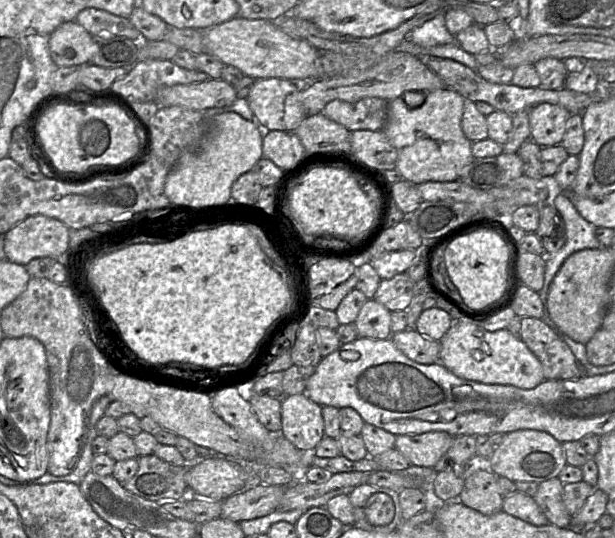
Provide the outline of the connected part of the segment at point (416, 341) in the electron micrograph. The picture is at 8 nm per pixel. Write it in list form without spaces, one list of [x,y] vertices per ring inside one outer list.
[[[416,329],[393,333],[391,339],[405,356],[417,363],[428,365],[439,361],[439,341],[421,335]]]

